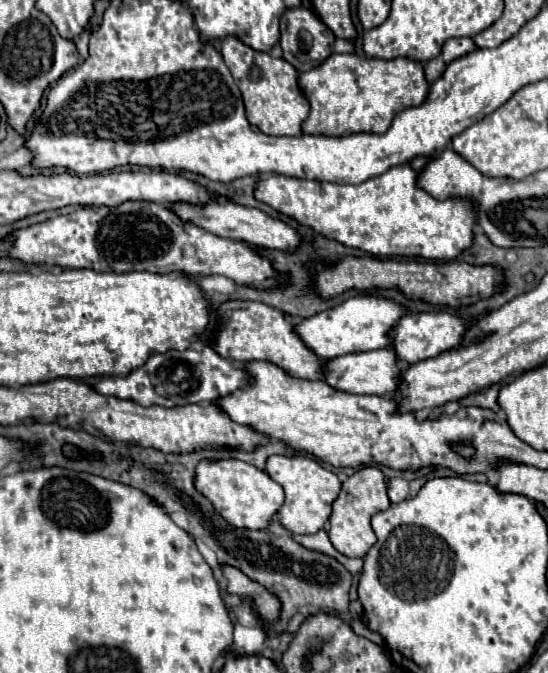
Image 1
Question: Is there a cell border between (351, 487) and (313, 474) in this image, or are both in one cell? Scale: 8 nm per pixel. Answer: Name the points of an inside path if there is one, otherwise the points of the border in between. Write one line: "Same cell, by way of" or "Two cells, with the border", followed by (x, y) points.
Two cells, with the border (326, 529), (328, 520), (330, 519), (330, 514), (332, 513), (332, 504), (334, 503), (334, 500), (338, 497), (338, 494), (341, 490), (341, 483)

